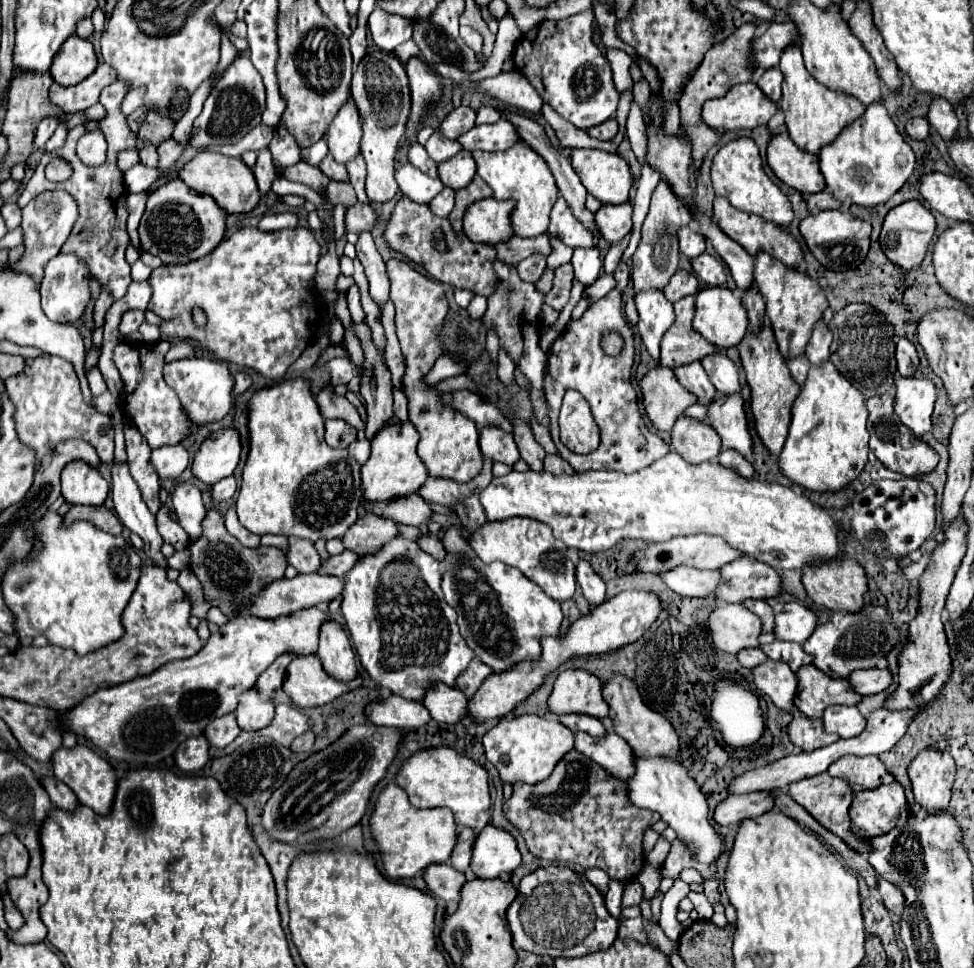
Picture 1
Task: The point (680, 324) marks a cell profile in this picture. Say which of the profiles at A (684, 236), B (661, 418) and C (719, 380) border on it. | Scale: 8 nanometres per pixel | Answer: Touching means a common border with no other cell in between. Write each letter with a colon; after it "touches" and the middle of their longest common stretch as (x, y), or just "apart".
A: apart
B: touches (665, 366)
C: touches (710, 354)

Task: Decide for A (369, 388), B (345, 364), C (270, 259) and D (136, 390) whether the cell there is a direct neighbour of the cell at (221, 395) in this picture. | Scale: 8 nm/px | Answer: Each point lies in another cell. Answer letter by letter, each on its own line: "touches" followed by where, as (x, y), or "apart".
A: apart
B: apart
C: touches (224, 361)
D: touches (178, 398)

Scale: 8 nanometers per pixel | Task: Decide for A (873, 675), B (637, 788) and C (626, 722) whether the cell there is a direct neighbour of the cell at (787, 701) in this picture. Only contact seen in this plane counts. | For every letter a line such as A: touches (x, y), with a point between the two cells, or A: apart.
A: apart
B: apart
C: apart

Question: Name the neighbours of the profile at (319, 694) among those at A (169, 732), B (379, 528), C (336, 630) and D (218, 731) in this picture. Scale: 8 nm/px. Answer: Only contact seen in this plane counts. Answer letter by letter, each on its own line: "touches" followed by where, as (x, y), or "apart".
A: touches (304, 655)
B: apart
C: touches (331, 675)
D: apart

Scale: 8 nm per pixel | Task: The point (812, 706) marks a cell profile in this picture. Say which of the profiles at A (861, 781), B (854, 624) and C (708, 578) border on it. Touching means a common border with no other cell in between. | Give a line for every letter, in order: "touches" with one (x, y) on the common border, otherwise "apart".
A: apart
B: touches (828, 674)
C: apart

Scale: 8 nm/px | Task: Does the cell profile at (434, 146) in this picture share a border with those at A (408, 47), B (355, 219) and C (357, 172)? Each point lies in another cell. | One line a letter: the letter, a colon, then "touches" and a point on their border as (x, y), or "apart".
A: apart
B: apart
C: apart

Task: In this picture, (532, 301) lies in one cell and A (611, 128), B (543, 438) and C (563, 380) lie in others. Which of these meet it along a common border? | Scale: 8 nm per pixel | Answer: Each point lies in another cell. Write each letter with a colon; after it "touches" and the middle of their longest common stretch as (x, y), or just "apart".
A: apart
B: touches (539, 422)
C: touches (543, 391)

